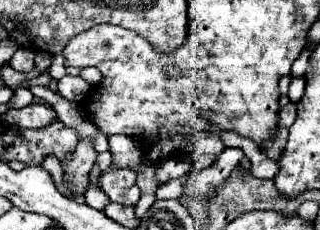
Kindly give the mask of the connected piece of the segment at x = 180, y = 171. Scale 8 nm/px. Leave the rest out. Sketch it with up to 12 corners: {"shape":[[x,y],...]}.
{"shape":[[181,154],[155,164],[159,184],[183,176],[191,168],[193,156]]}

